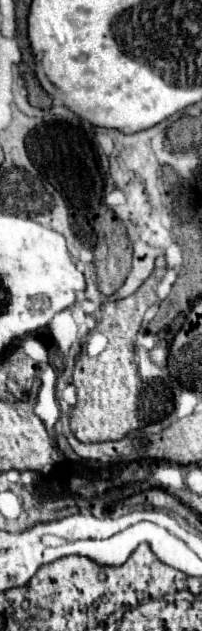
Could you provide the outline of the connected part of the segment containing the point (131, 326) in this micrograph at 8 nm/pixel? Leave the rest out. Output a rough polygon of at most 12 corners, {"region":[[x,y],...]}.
{"region":[[154,284],[102,306],[108,338],[74,368],[70,428],[80,442],[138,428],[134,338]]}

